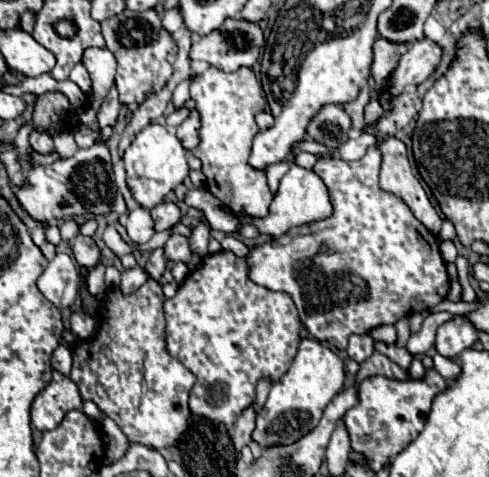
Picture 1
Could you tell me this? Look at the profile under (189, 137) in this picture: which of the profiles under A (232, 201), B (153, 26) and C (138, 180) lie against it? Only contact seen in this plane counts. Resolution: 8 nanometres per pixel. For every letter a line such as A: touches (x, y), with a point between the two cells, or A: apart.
A: touches (198, 130)
B: apart
C: touches (180, 142)

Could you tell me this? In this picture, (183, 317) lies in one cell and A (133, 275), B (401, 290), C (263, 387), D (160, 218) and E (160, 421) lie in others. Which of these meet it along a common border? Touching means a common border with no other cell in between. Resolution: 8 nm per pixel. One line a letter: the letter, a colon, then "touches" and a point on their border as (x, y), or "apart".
A: apart
B: touches (275, 290)
C: touches (256, 386)
D: apart
E: touches (177, 358)

